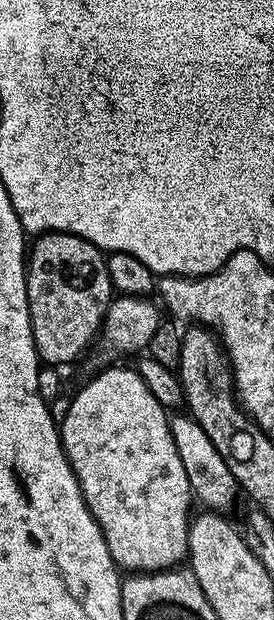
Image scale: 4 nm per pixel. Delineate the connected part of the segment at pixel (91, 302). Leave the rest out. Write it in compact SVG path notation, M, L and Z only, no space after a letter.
M42 233L33 241L26 257L30 327L41 362L64 367L91 343L92 317L103 319L112 305L108 262L98 246L73 233Z

